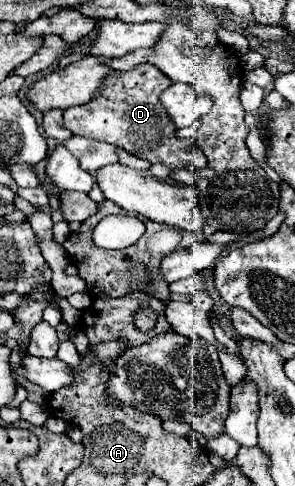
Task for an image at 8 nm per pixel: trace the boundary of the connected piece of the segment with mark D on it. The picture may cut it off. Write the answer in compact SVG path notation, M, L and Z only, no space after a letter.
M140 64L130 72L114 72L106 80L106 88L102 94L82 106L74 106L64 110L64 124L72 134L110 142L114 146L124 148L138 158L148 160L150 164L160 162L168 168L202 168L206 164L206 156L194 138L176 138L176 126L172 126L164 106L160 104L160 94L172 82L168 76L152 64Z

